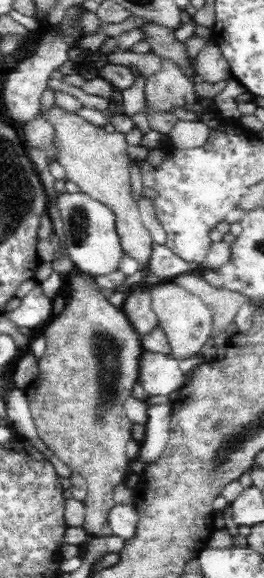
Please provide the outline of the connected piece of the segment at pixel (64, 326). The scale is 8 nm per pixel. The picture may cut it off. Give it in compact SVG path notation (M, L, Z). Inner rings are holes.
M72 271L68 276L64 277L63 288L69 290L63 294L66 299L65 309L45 325L43 336L46 339L46 346L42 357L37 360L39 363L39 373L36 376L36 380L33 380L32 384L29 385L25 391L30 405L32 419L34 419L34 424L37 428L37 434L44 442L44 445L48 447L62 463L68 466L70 470L78 472L78 474L81 474L86 479L87 495L83 500L85 506L85 519L82 524L82 528L86 532L86 539L90 535L92 535L92 537L107 537L108 535L114 535L107 519L109 510L116 505L112 499L114 488L119 484L124 484L131 473L130 460L126 454L126 449L128 442L133 439L131 435L133 424L127 417L123 404L127 401L127 398L133 394L133 386L138 382L140 356L144 350L139 336L132 328L127 316L123 313L124 308L117 309L108 302L108 299L104 299L104 295L102 295L102 291L98 288L93 277L84 272Z

